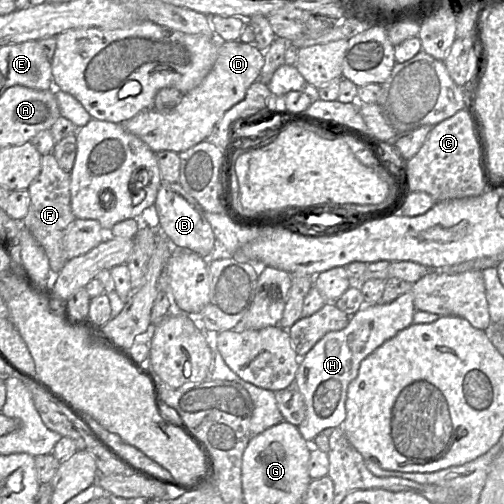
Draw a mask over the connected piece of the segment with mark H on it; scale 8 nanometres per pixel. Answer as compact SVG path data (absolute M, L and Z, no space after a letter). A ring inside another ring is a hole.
M411 291L387 304L364 305L350 316L344 329L328 332L300 358L294 386L304 399L306 416L298 430L308 443L326 428L342 427L348 386L358 375L361 362L385 341L409 327L415 312Z

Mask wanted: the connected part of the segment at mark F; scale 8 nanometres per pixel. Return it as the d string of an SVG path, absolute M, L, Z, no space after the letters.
M52 153L42 155L41 171L29 185L30 195L28 212L21 221L43 248L53 275L58 275L68 261L63 250L63 239L68 227L76 219L71 210L70 173L65 172L58 165Z

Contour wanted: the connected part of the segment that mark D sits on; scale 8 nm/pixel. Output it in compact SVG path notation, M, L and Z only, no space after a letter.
M221 42L211 71L196 88L183 95L175 108L167 113L154 109L143 111L125 122L124 128L155 153L173 151L179 154L205 141L224 113L241 102L248 88L259 80L264 66L264 53L254 44Z

